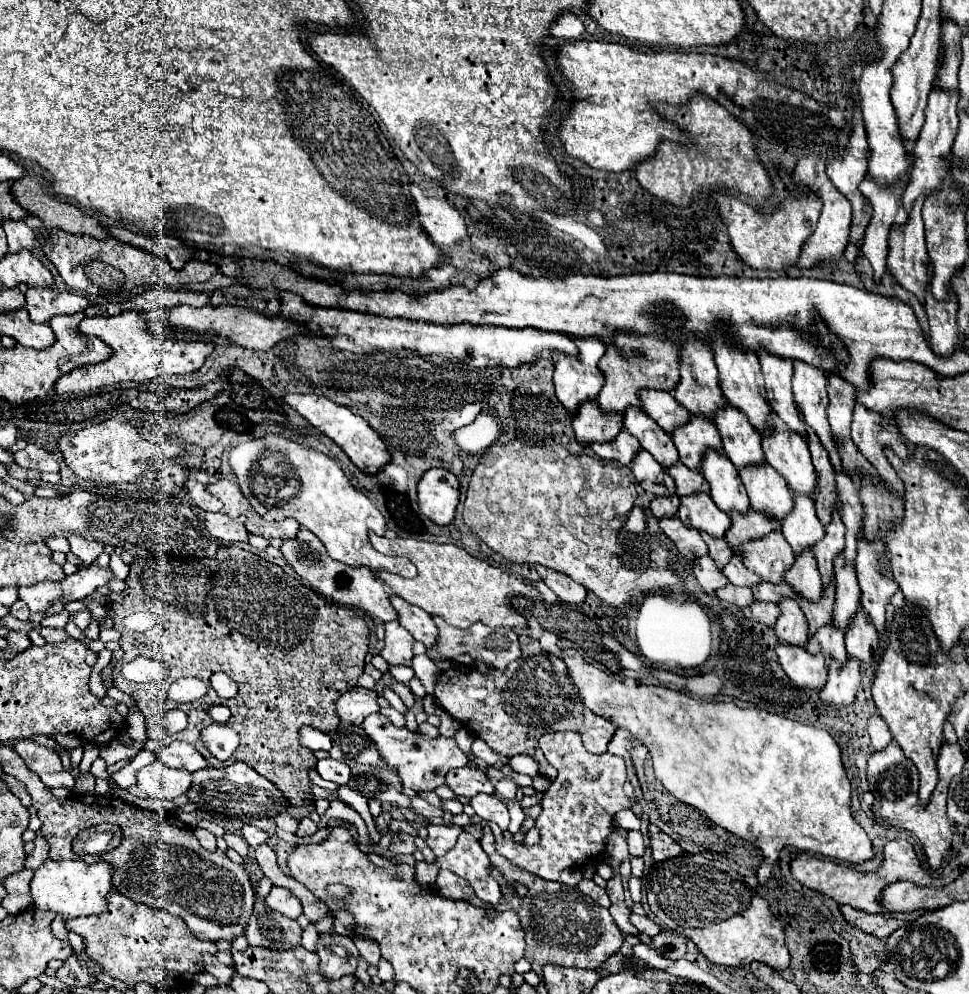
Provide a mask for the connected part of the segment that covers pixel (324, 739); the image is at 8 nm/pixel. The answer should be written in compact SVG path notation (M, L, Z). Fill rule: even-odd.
M303 727L301 729L301 745L317 751L317 749L323 749L323 751L329 751L331 749L331 741L329 741L329 735L317 731L317 729L311 729L311 727Z

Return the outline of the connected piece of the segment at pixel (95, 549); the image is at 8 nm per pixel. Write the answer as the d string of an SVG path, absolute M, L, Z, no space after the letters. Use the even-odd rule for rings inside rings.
M69 535L67 537L71 551L83 561L83 565L95 563L95 559L103 553L103 545L99 541L87 541L81 535Z

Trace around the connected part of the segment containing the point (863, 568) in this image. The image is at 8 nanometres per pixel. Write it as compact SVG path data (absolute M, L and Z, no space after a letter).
M861 535L855 561L855 571L861 587L861 605L879 635L885 633L885 605L889 603L889 597L899 589L893 579L887 579L879 573L877 565L881 561L885 561L885 545L881 539L867 543Z

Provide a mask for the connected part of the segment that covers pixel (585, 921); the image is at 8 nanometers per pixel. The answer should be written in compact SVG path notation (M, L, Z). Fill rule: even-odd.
M483 825L483 839L481 839L483 851L489 855L491 865L495 865L503 877L507 879L507 885L511 881L519 881L529 889L529 899L501 899L501 903L495 906L484 904L484 908L493 907L497 911L513 909L519 919L521 927L525 931L525 959L533 965L533 971L541 975L541 967L545 963L555 963L563 967L585 967L585 969L597 969L605 957L619 951L623 939L619 927L613 923L613 917L609 909L597 905L591 897L579 893L573 887L567 887L557 881L545 881L537 879L537 875L529 875L529 871L521 871L521 867L515 867L515 863L509 863L503 855L495 851L495 839L487 825ZM537 895L543 895L545 899L531 899Z

